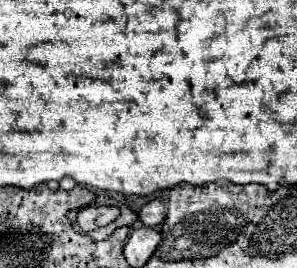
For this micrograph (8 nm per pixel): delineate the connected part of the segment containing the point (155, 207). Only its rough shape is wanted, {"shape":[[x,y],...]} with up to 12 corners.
{"shape":[[150,200],[138,212],[144,226],[158,226],[166,218],[166,206]]}

